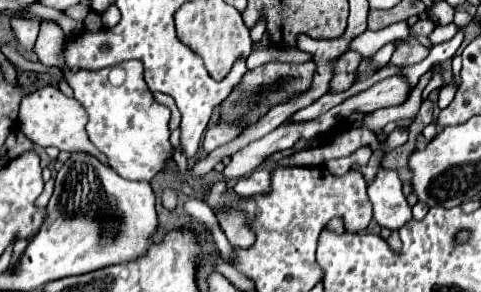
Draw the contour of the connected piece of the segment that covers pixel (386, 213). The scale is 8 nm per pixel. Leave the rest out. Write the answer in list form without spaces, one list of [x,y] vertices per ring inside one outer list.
[[[380,166],[376,178],[368,186],[368,196],[374,206],[374,220],[388,228],[400,228],[412,220],[412,210],[402,194],[402,180],[396,170]]]

